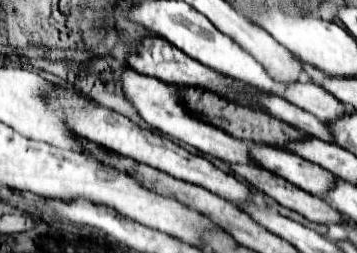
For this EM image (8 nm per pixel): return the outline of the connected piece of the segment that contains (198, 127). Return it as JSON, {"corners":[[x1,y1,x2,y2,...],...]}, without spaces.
{"corners":[[125,67,121,71,119,83,121,83,121,91,123,91,125,99,133,105,137,115,153,131,159,131,163,137,169,137,169,139,181,141,185,145,191,145,197,151,201,151,205,155,211,155,211,157,217,157,217,159,223,159,227,163,251,163,251,165,255,165,253,161,249,161,249,153,247,153,245,141,239,141,239,139,231,137,229,133,225,133,221,129,215,129,209,123,197,121,197,117,189,115,189,111,181,103,181,89,177,89,173,85,167,85,167,83,155,79,155,77,141,75,141,73,137,73,137,71,129,69,129,67]]}

